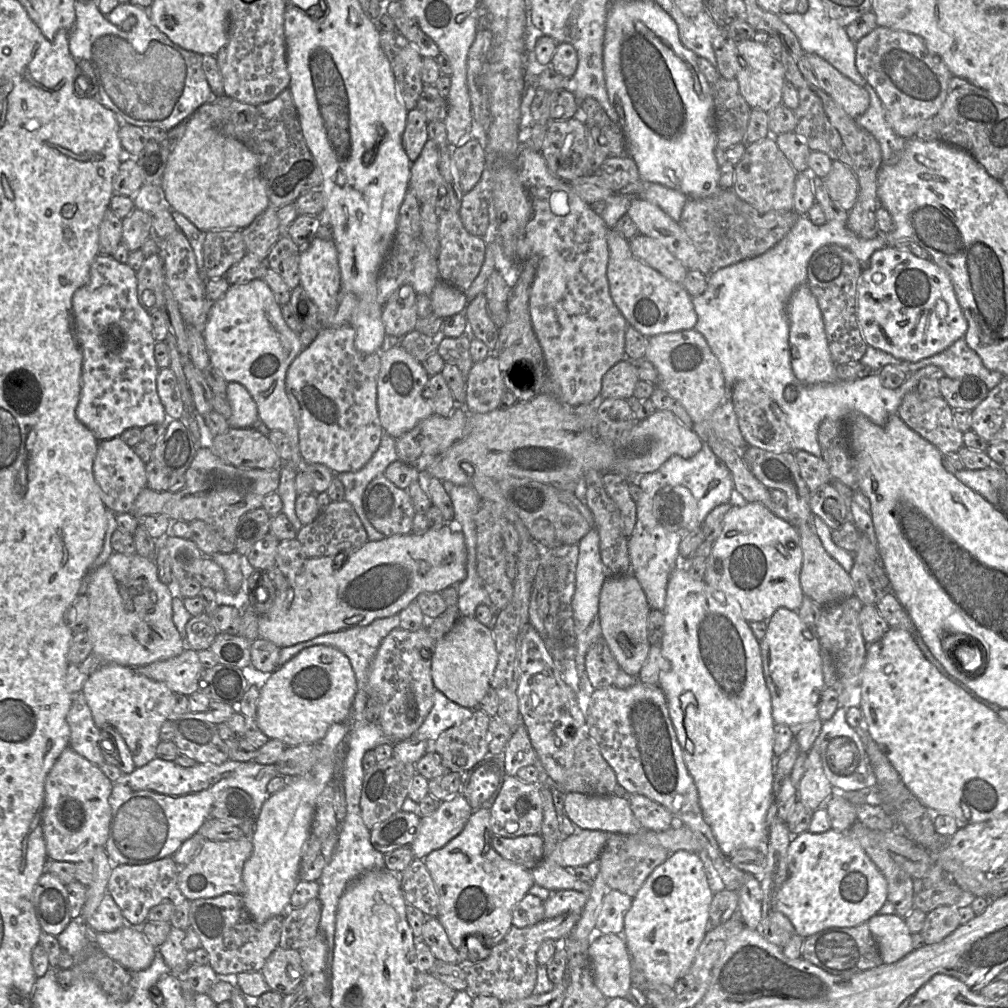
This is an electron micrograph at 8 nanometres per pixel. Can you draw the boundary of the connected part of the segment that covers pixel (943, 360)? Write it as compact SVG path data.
M964 338L958 339L938 354L905 364L905 371L912 373L929 365L941 368L945 376L950 378L976 376L986 384L989 390L993 389L1004 376L997 371L987 369L979 355L967 345Z

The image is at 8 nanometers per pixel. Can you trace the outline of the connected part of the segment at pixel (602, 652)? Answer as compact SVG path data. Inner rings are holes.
M600 636L590 645L585 656L585 673L592 688L613 685L619 668L607 642Z

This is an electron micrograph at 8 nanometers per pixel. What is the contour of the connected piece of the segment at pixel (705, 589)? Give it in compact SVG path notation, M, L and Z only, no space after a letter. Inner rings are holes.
M682 562L670 574L666 602L662 612L664 615L664 632L660 647L663 657L668 660L669 670L661 671L659 686L667 700L669 716L682 749L685 765L697 788L703 817L712 829L722 853L729 854L742 848L766 850L767 852L769 826L766 823L766 815L770 806L774 781L774 762L777 757L774 756L773 752L775 722L772 718L771 696L763 674L760 641L755 637L749 622L741 614L735 613L730 605L719 602L714 597L711 587L704 580L696 580L691 577Z

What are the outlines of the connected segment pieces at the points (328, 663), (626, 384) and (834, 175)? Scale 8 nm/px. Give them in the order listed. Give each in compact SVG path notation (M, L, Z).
M315 645L301 650L284 665L279 666L263 682L257 703L257 724L260 730L269 738L283 742L286 746L298 746L303 744L318 743L327 733L329 727L334 723L343 723L351 714L352 705L357 692L357 680L348 657L340 650L327 645Z
M623 358L604 374L600 392L603 398L630 399L634 397L639 376L629 359L633 358Z
M833 161L823 181L830 197L844 210L851 211L859 195L859 183L852 169L843 162Z

